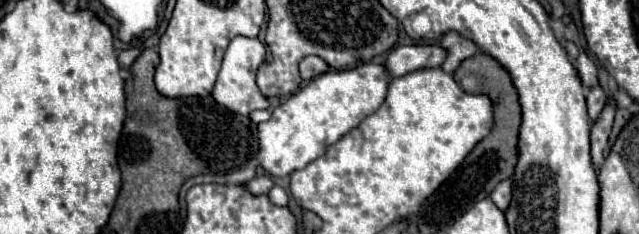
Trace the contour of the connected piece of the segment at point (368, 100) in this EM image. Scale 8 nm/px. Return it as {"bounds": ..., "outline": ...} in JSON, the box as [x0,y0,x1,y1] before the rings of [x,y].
{"bounds":[257,63,389,177],"outline":[[[365,63],[355,69],[345,71],[327,71],[313,79],[307,87],[301,87],[297,93],[293,93],[285,103],[281,103],[269,121],[257,125],[259,133],[259,153],[257,161],[263,167],[263,171],[271,177],[285,177],[291,175],[297,169],[305,169],[311,161],[321,157],[329,145],[335,145],[343,135],[347,135],[365,115],[371,115],[381,105],[381,99],[385,99],[385,87],[389,85],[389,75],[383,65]]]}

